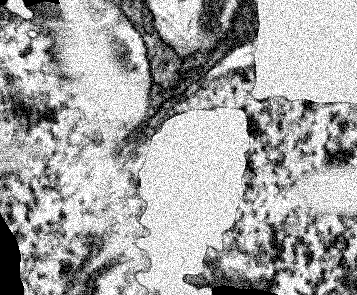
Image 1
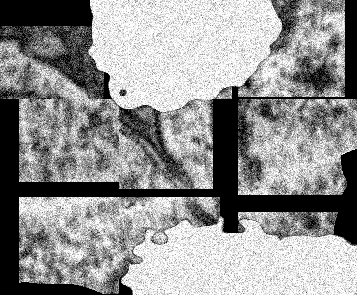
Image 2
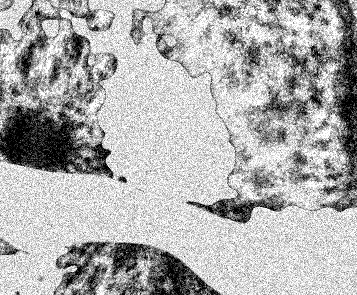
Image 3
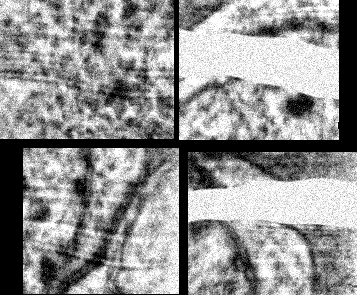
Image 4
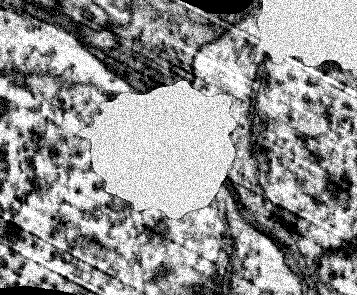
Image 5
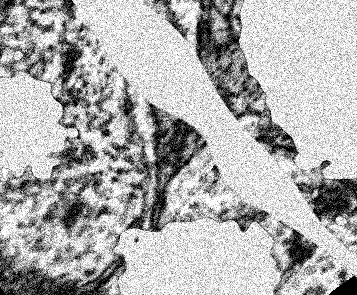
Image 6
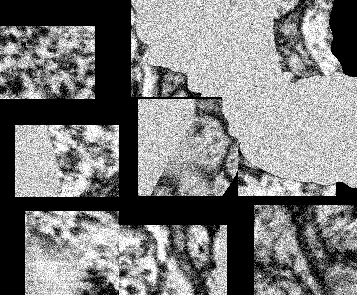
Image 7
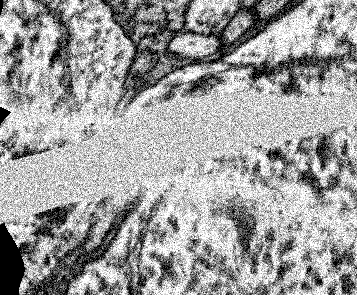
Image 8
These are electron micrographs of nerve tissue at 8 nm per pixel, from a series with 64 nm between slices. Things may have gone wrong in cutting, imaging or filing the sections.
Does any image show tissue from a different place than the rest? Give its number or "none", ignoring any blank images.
3

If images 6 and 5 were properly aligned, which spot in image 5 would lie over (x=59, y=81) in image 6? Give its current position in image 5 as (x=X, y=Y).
(x=52, y=160)

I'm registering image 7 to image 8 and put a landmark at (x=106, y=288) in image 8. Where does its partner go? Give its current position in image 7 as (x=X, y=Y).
(x=274, y=243)

